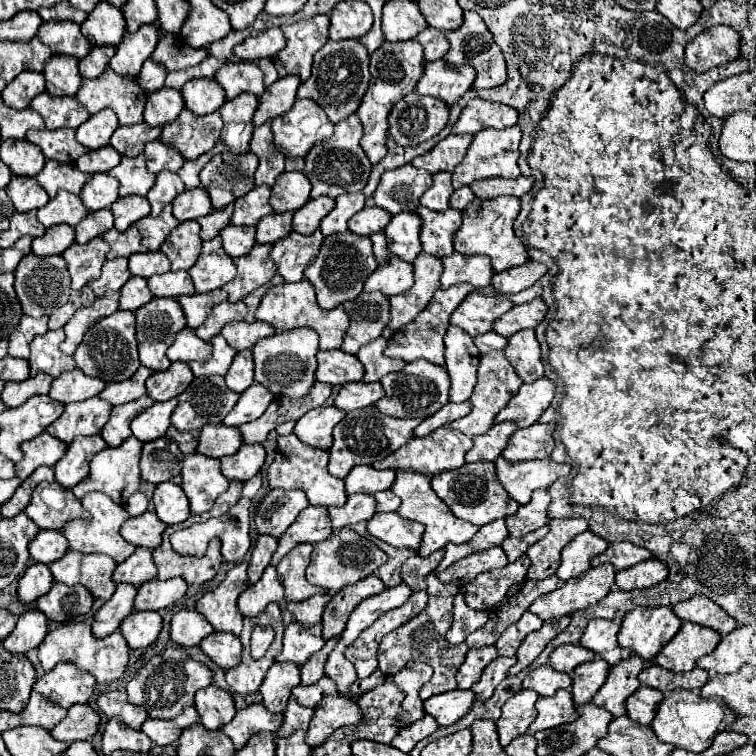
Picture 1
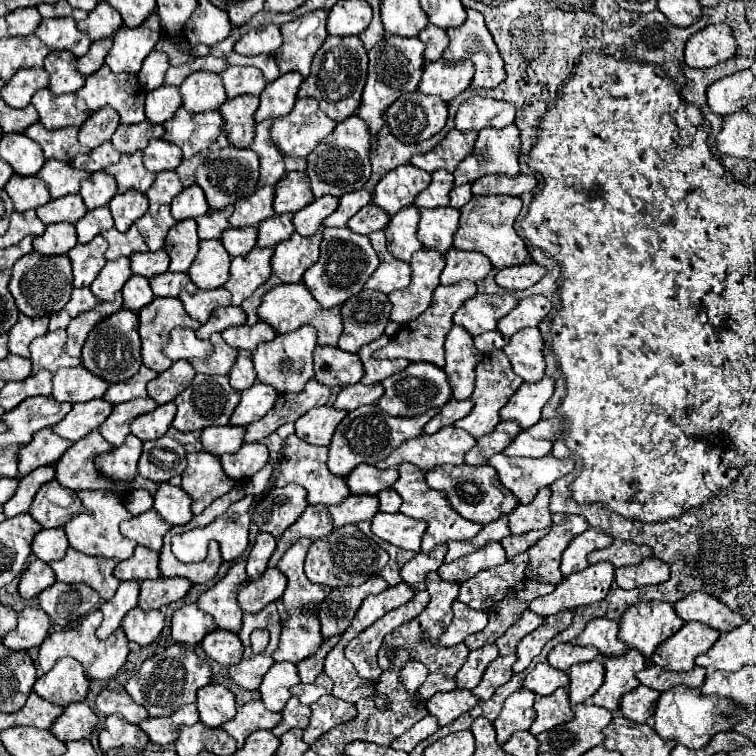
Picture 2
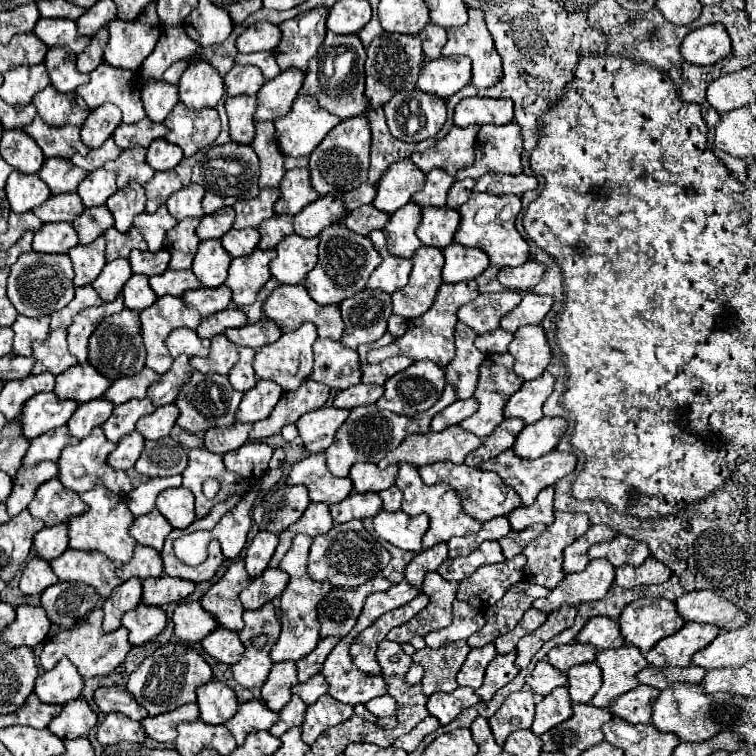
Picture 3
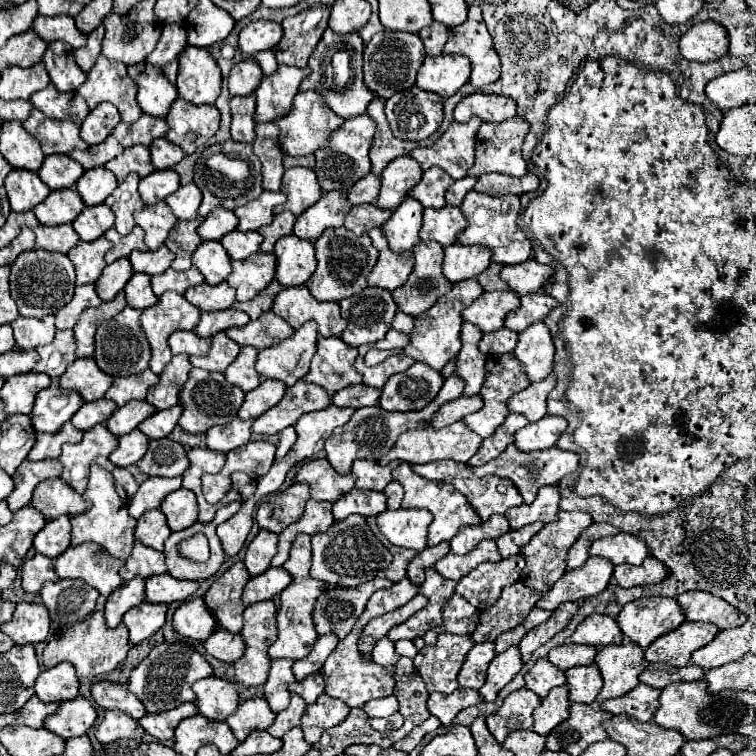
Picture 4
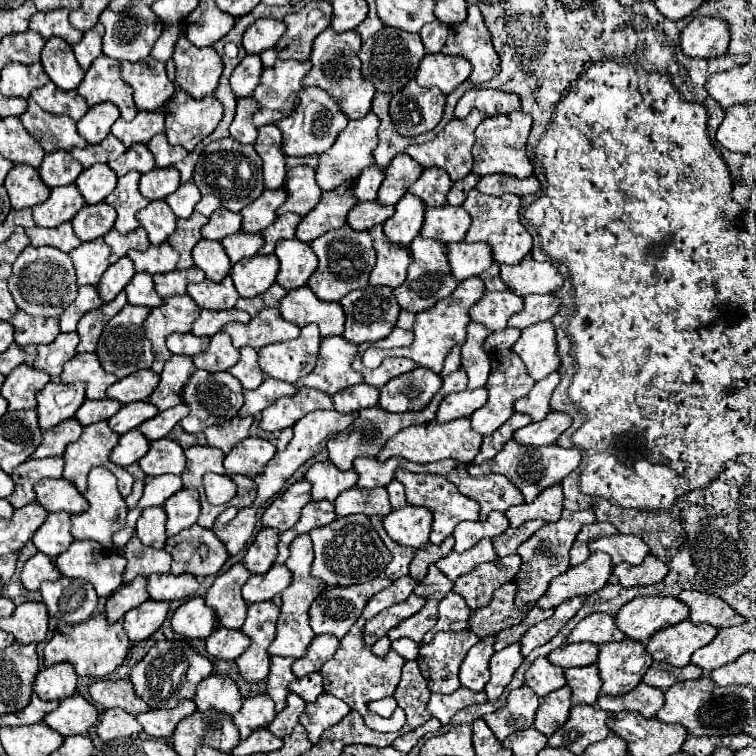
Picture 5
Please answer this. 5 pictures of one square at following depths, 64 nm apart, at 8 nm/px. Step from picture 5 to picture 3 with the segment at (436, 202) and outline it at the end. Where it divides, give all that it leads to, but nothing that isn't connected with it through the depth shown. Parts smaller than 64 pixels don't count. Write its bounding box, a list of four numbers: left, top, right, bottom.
[412,168,454,208]

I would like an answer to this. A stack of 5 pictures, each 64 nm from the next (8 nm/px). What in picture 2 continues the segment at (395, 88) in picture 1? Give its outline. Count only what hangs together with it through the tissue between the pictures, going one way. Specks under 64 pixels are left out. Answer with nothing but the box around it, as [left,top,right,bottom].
[358,36,424,148]

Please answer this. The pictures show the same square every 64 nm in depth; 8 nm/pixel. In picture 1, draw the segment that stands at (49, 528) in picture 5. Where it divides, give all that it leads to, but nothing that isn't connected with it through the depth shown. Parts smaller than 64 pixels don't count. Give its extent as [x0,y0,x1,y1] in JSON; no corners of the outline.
[30,530,68,564]

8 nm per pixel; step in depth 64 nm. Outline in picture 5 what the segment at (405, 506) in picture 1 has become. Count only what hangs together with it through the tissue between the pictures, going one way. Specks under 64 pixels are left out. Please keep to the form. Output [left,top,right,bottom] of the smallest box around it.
[396,468,478,544]

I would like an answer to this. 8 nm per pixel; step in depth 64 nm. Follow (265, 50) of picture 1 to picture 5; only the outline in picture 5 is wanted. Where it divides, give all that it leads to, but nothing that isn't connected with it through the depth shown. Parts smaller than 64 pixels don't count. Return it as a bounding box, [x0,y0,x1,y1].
[242,18,286,54]

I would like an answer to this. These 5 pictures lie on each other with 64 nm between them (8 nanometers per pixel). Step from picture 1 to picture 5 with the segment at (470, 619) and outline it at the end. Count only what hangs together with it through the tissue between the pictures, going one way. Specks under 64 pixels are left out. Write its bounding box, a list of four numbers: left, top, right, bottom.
[424,592,470,644]

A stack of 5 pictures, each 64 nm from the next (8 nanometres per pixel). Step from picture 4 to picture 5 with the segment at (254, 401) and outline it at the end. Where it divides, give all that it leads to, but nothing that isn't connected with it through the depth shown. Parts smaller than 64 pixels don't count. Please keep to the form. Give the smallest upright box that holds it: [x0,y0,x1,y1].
[238,378,296,416]

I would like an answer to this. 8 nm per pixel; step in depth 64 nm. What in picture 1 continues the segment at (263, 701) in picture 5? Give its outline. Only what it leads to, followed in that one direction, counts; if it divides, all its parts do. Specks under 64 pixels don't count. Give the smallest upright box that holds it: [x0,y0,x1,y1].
[222,704,282,750]

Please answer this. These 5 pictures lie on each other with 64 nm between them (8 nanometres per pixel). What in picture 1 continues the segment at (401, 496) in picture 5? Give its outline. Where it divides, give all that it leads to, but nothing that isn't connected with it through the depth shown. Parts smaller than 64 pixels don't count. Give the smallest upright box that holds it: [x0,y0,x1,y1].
[376,490,400,512]

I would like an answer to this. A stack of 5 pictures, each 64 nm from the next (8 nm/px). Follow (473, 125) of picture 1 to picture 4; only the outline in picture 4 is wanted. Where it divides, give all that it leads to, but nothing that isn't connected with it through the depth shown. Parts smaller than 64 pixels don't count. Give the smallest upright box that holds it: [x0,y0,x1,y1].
[454,92,516,122]

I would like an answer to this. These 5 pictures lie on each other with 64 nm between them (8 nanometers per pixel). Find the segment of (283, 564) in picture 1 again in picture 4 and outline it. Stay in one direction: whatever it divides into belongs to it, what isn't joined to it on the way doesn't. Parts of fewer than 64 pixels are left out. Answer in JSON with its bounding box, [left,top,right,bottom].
[268,534,326,660]

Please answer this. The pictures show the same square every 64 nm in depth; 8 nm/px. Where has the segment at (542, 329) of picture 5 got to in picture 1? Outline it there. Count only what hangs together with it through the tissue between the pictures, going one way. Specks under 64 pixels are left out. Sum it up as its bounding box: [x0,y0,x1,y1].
[504,330,544,382]

